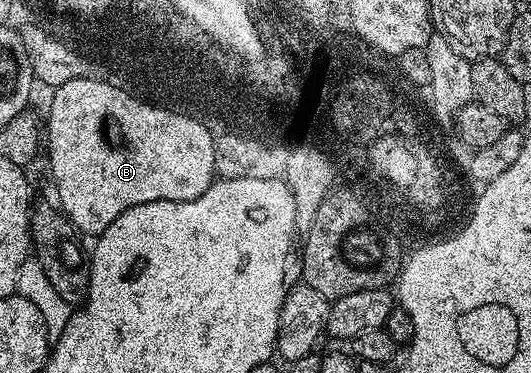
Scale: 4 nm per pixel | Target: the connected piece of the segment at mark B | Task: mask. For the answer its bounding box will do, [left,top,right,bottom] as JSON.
[46,79,214,237]

